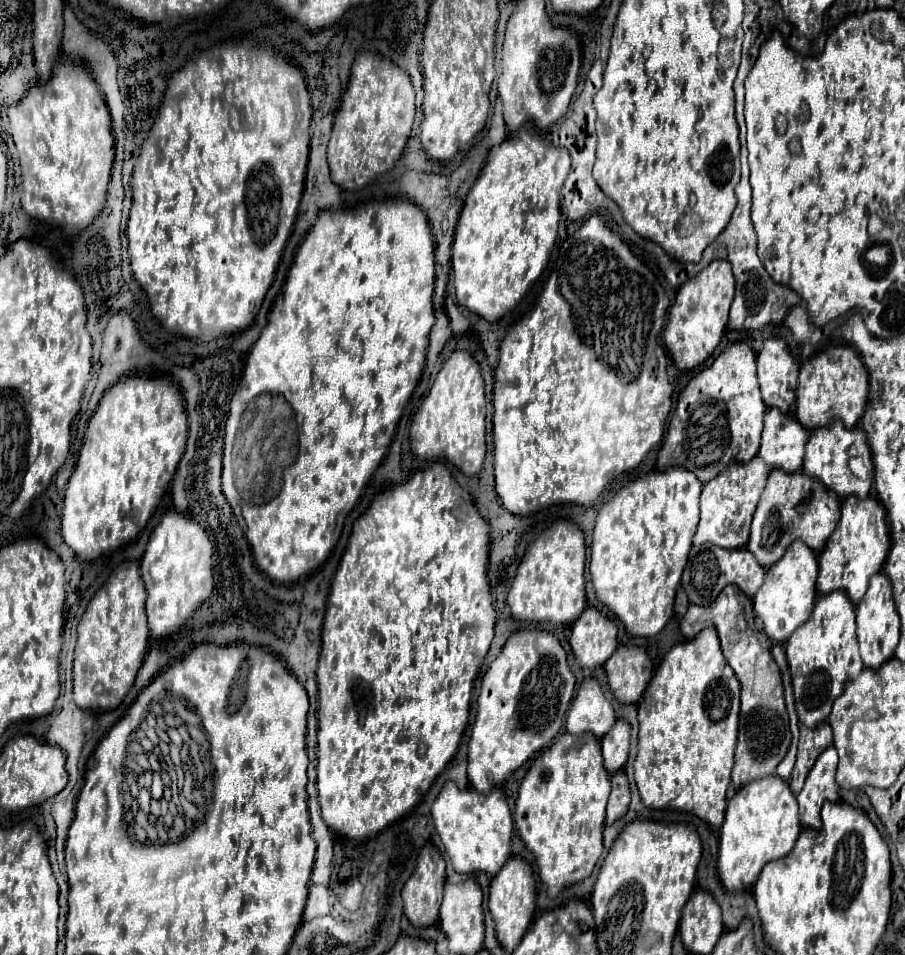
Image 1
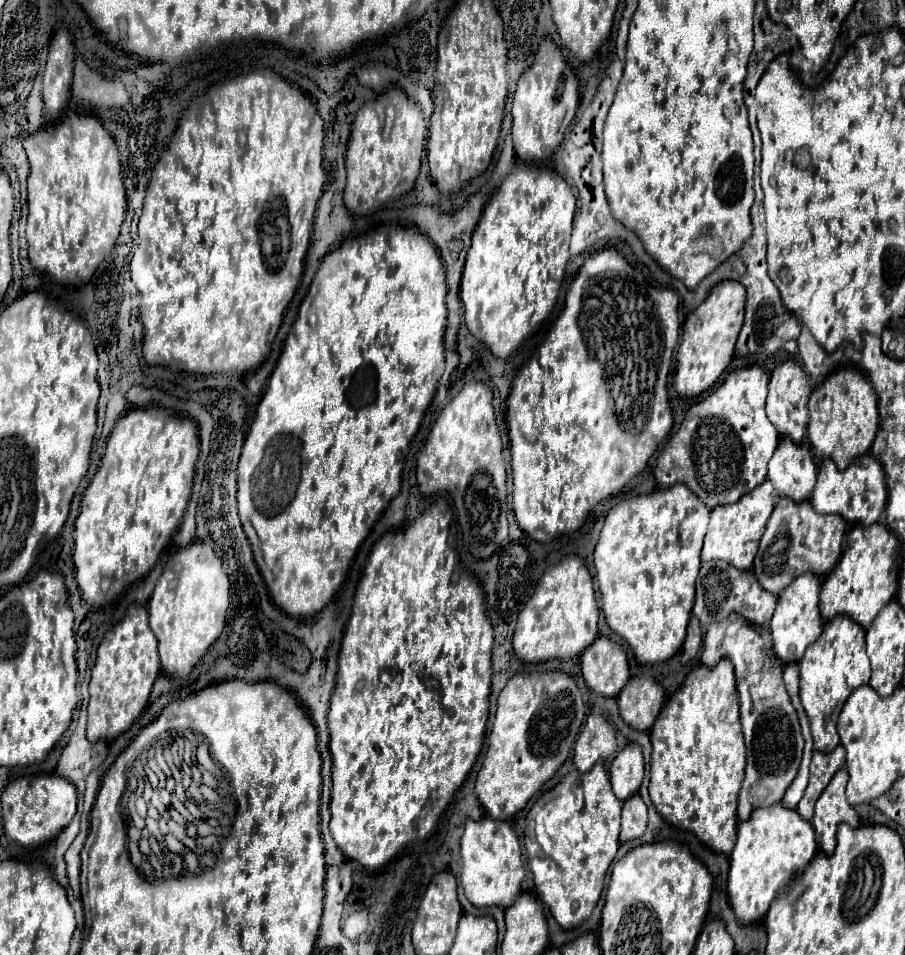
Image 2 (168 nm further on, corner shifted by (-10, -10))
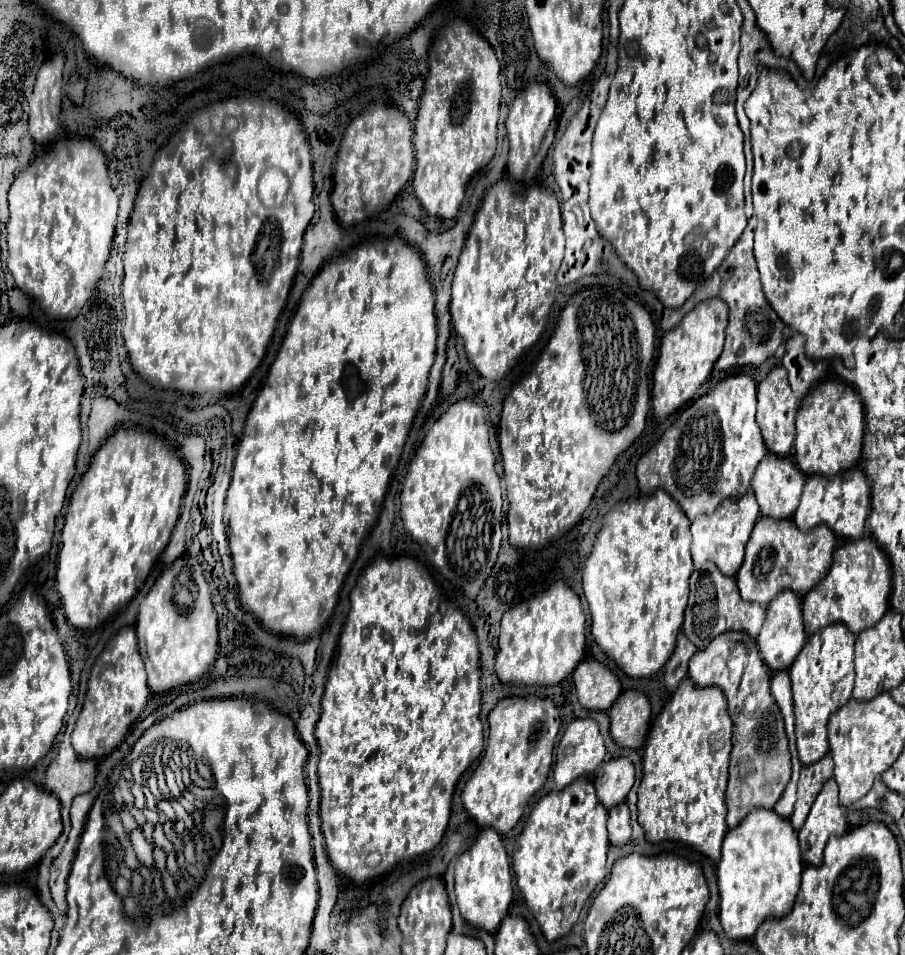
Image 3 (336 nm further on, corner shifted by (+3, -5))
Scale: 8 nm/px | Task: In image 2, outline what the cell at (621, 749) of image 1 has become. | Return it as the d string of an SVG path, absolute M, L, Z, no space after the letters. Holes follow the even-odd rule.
M626 745L610 763L610 783L620 801L636 795L644 779L644 759L638 745Z

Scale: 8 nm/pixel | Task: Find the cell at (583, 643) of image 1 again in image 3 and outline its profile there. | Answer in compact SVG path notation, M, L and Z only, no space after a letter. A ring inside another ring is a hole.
M583 658L573 672L575 690L583 708L609 710L621 692L619 678L595 658Z

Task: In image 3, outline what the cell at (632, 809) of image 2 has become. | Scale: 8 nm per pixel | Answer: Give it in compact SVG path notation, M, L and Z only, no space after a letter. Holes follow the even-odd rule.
M625 802L609 810L607 830L609 830L609 842L613 846L623 846L631 838L631 814Z

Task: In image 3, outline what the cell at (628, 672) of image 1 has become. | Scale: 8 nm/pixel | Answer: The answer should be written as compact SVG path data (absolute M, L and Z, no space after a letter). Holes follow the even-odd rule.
M623 690L619 700L607 710L611 718L611 736L619 746L641 748L651 722L651 704L639 690Z

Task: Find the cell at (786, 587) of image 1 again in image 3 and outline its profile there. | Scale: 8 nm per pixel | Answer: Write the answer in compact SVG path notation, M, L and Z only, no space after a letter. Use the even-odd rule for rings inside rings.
M779 592L779 596L775 598L775 604L767 606L765 624L757 636L757 646L765 664L773 672L787 670L793 664L799 650L803 648L805 640L807 640L807 634L805 634L805 624L801 618L801 598L795 596L795 592Z

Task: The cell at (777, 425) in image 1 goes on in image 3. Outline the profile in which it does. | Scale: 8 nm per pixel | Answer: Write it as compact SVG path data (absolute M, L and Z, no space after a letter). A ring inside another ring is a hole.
M767 454L751 480L751 488L761 506L761 516L775 520L791 518L799 506L803 484L805 476L795 468L791 456Z

